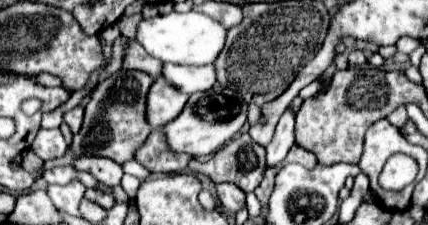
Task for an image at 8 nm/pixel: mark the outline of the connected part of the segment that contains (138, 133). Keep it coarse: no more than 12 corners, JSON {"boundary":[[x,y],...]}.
{"boundary":[[120,69],[96,87],[56,165],[134,159],[152,131],[154,79]]}

